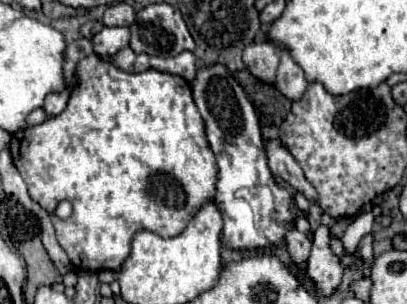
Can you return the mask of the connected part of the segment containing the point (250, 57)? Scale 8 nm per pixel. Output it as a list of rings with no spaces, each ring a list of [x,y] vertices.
[[[269,40],[253,42],[251,46],[245,46],[243,62],[259,80],[273,84],[279,66],[279,48]]]

